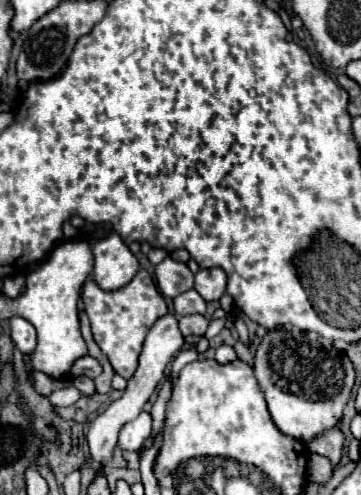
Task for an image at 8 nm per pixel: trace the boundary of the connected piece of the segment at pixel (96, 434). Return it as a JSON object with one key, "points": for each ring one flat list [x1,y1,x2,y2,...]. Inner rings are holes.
{"points":[[165,315,161,317,149,331,145,343,143,343,143,351,139,355,139,365,137,365,137,371,135,375,127,381,127,389,123,391,123,397,113,401,109,405,109,409,101,415,97,415,89,427,89,433,87,433,87,441,89,441,89,451,91,451,91,457,97,461,97,463,105,463,107,459,111,459,111,453,113,453,113,447,117,445,117,435,121,431,121,427,129,421,133,421,141,411,143,411,143,405,147,403,147,399,153,395,155,387,159,385,159,381,165,377,165,369,169,365,169,361,179,353,183,345,183,335,179,331,179,325,177,325,177,317,175,315]]}

